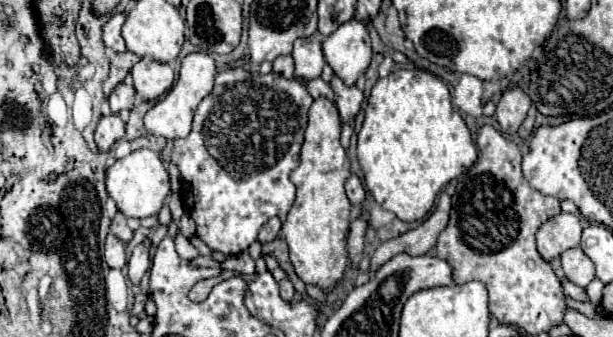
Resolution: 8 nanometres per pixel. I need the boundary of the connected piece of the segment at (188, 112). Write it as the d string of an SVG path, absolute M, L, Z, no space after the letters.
M202 51L188 53L182 59L182 69L180 69L176 85L168 91L164 101L158 101L154 107L150 107L146 111L146 115L144 115L146 131L150 135L162 135L166 139L186 137L190 133L190 127L192 127L192 117L196 111L196 105L212 91L214 77L216 77L216 65L208 53L202 53Z

